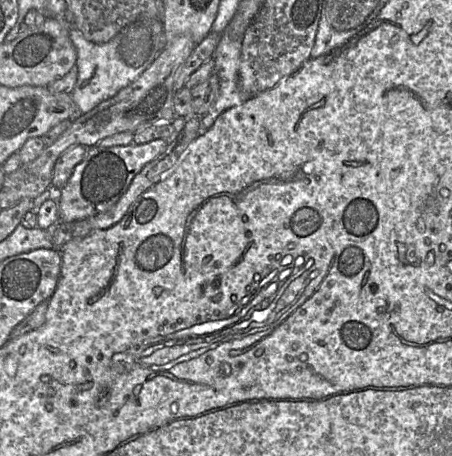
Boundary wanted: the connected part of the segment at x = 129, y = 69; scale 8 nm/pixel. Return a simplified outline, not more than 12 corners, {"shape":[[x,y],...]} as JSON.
{"shape":[[160,17],[104,44],[70,26],[80,114],[132,84],[165,47]]}

